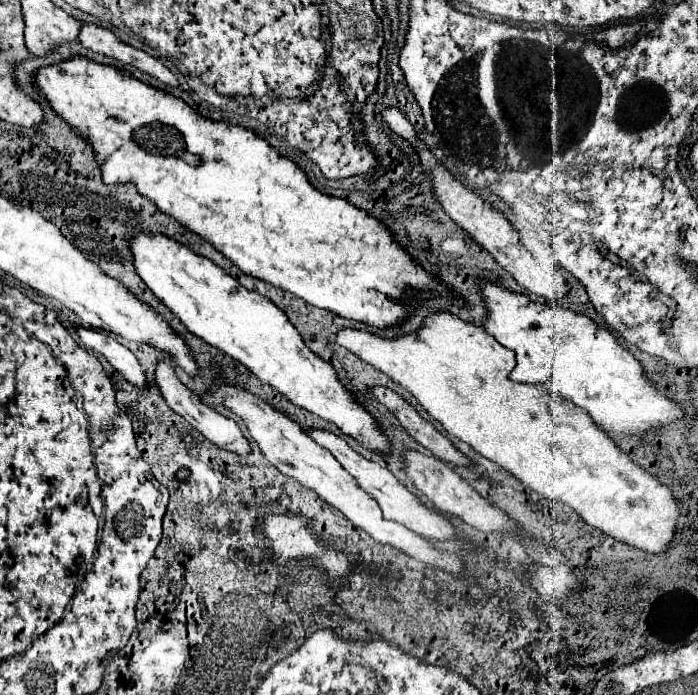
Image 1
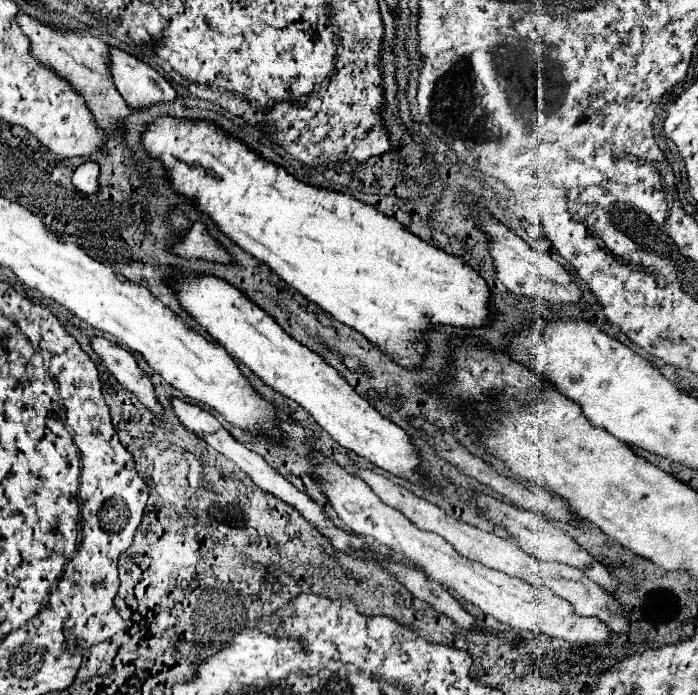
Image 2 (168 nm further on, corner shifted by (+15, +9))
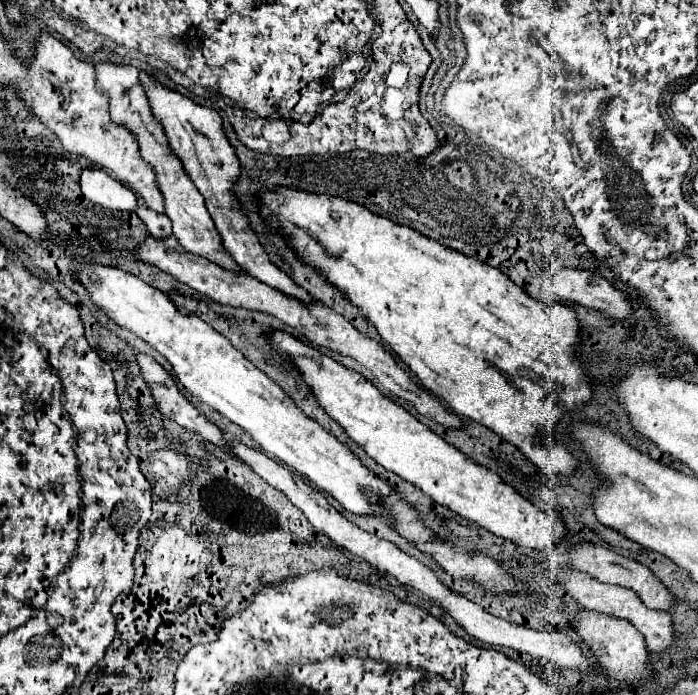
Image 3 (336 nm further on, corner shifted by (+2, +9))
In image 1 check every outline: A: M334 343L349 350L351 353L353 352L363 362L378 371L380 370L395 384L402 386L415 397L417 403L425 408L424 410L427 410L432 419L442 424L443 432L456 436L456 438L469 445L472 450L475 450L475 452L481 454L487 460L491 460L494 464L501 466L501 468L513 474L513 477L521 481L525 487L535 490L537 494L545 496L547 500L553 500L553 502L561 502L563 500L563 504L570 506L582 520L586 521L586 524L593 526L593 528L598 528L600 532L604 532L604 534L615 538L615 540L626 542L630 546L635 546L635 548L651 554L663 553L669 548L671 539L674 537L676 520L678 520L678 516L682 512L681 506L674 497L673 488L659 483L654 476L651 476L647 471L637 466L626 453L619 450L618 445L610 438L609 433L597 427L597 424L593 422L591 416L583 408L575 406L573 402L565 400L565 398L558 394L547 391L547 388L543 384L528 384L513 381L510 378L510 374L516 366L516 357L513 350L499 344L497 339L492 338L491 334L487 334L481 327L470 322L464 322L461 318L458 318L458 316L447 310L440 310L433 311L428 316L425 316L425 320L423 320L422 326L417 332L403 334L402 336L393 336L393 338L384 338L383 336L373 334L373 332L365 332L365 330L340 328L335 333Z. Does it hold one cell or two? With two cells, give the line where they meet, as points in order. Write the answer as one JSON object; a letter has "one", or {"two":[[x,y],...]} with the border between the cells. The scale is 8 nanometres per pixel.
{"A":"one"}

